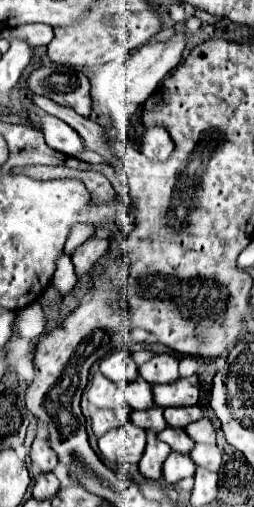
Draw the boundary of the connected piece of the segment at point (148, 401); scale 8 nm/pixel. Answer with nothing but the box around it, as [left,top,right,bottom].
[122,378,154,410]

